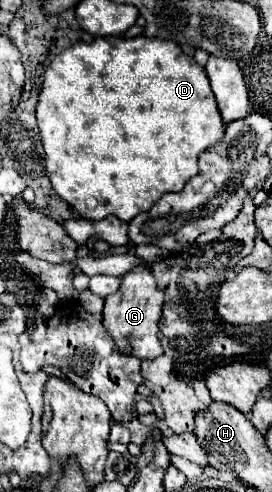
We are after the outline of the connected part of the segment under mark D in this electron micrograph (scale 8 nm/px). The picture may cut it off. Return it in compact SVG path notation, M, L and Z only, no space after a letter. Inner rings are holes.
M146 36L96 38L92 44L78 42L76 46L60 52L44 72L42 92L40 92L40 100L36 106L36 120L38 120L38 128L40 128L40 140L42 140L42 146L46 152L46 170L50 174L52 188L58 192L58 196L64 198L80 216L84 216L88 220L102 220L102 218L114 214L124 222L130 222L136 214L152 208L160 200L162 194L180 192L184 188L184 184L192 176L198 174L198 156L204 150L208 150L210 146L218 144L222 140L224 128L226 128L204 68L192 56L186 56L176 42L160 40L160 38L146 38Z

